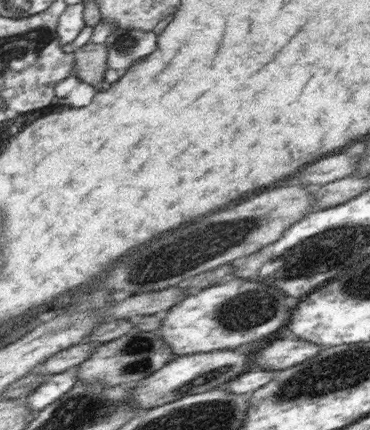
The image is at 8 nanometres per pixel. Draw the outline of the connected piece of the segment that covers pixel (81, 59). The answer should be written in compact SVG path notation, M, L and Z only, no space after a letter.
M86 44L74 50L76 54L75 72L82 82L89 83L98 90L109 68L109 48L107 44Z

